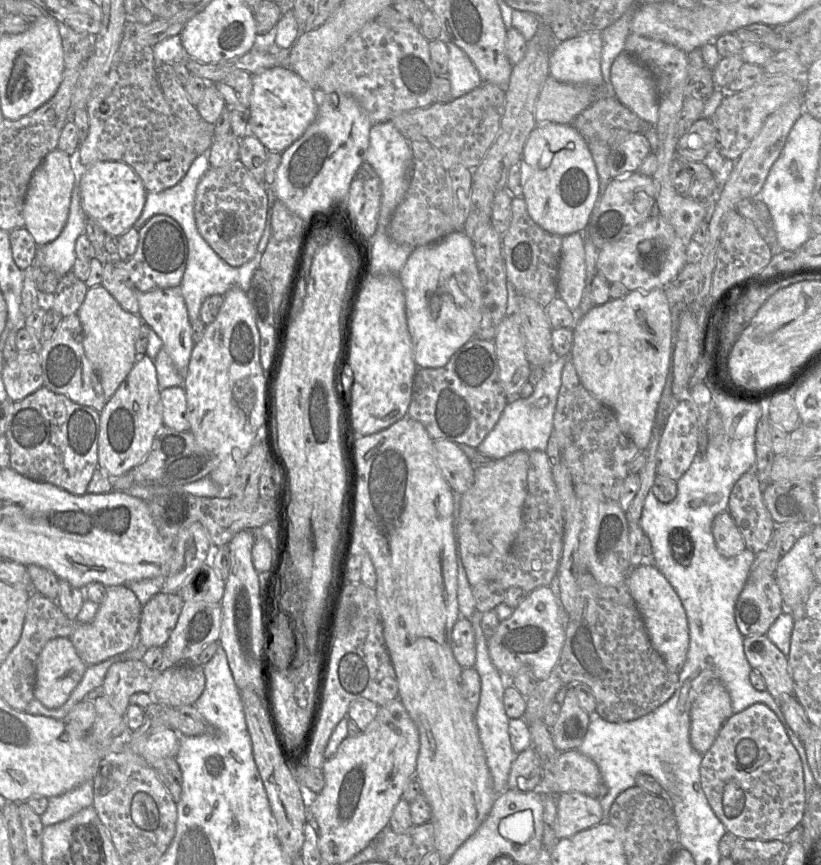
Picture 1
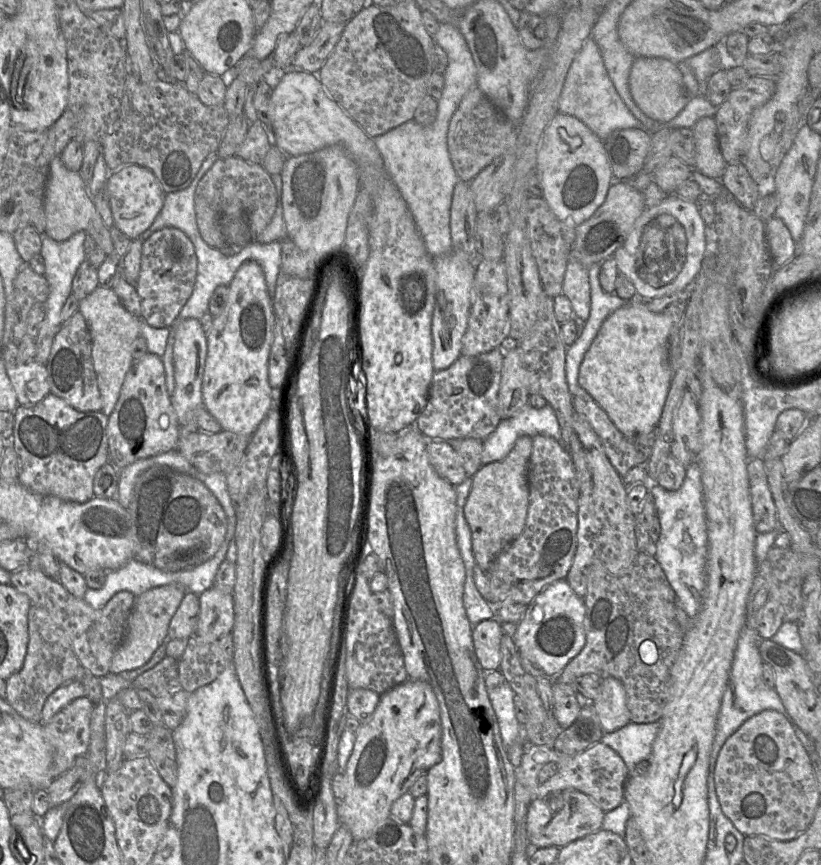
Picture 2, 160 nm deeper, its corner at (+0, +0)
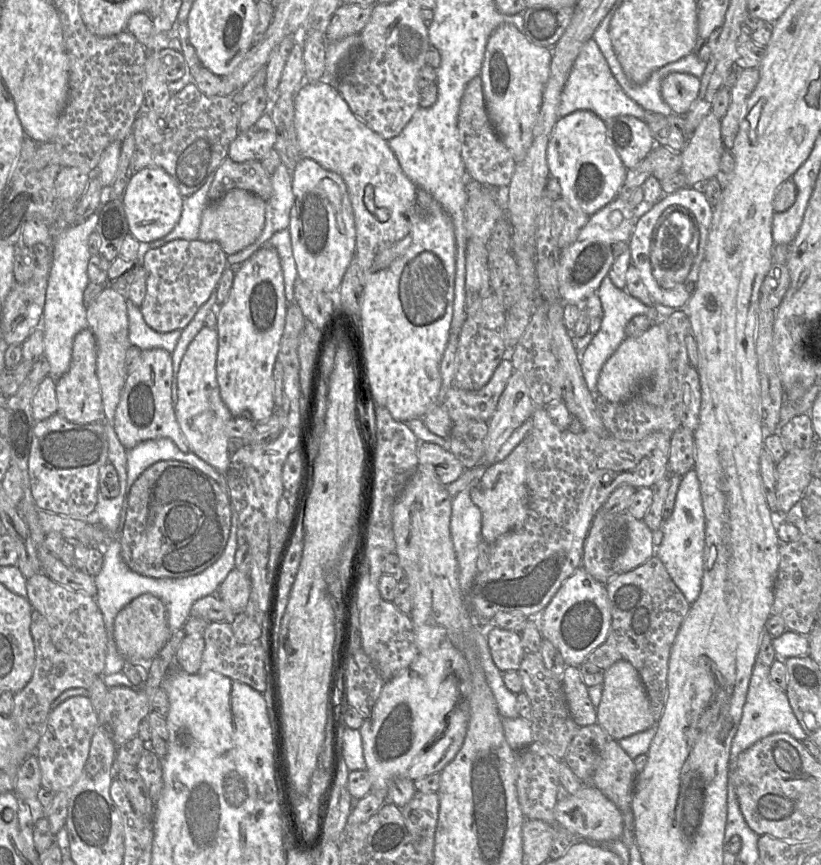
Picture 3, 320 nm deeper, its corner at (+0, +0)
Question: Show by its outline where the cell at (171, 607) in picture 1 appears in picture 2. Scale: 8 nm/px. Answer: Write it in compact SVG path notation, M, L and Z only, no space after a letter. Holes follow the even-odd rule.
M185 592L168 628L168 639L188 639L195 634L199 616L199 597Z

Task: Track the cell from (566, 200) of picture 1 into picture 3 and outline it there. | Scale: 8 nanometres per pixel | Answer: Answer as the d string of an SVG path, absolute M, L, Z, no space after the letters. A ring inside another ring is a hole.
M586 110L558 118L548 142L546 160L549 176L556 178L560 184L561 197L589 216L618 196L627 173L608 140L605 121Z

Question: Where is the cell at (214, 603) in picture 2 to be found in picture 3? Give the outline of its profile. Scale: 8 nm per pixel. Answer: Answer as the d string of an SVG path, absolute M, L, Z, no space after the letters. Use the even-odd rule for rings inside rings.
M233 569L220 584L216 594L236 616L244 611L251 595L249 576Z

